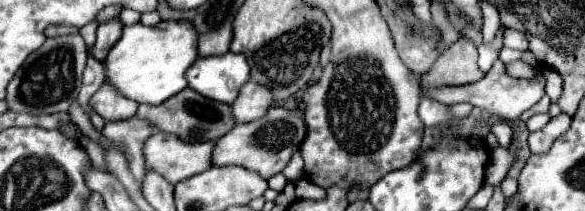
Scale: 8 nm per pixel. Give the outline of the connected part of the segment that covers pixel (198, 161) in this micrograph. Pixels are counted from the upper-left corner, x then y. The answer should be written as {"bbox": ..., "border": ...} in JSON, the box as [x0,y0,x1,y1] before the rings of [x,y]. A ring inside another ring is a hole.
{"bbox":[146,133,216,183],"border":[[[154,133],[146,145],[146,167],[164,175],[170,183],[188,179],[190,175],[210,169],[210,153],[216,141],[186,143],[170,133]]]}

